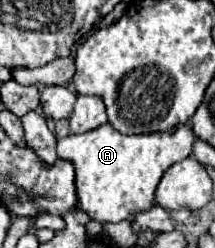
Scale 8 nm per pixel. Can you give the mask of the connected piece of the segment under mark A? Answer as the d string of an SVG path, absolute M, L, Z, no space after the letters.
M103 123L101 127L81 133L81 135L67 135L57 141L57 155L61 159L69 159L75 165L75 185L77 185L77 195L79 195L79 207L95 221L101 223L117 223L123 219L131 219L135 211L147 211L153 207L155 201L155 189L163 177L163 173L173 165L183 161L185 157L191 155L193 151L193 141L195 133L191 125L181 125L175 127L175 131L155 131L149 135L123 135L113 129L111 123Z

